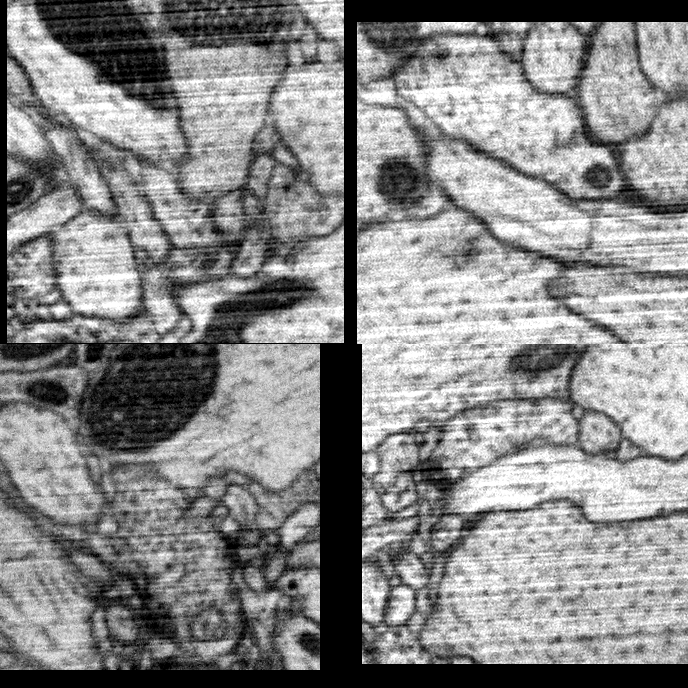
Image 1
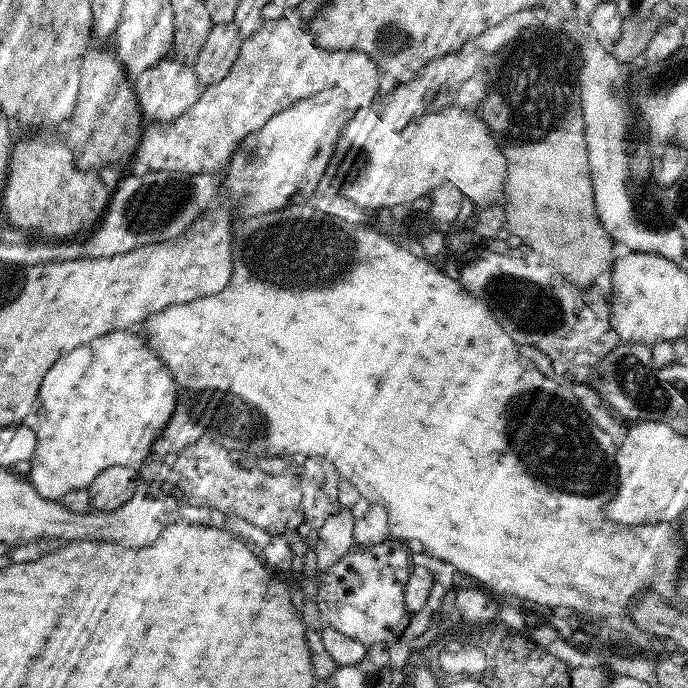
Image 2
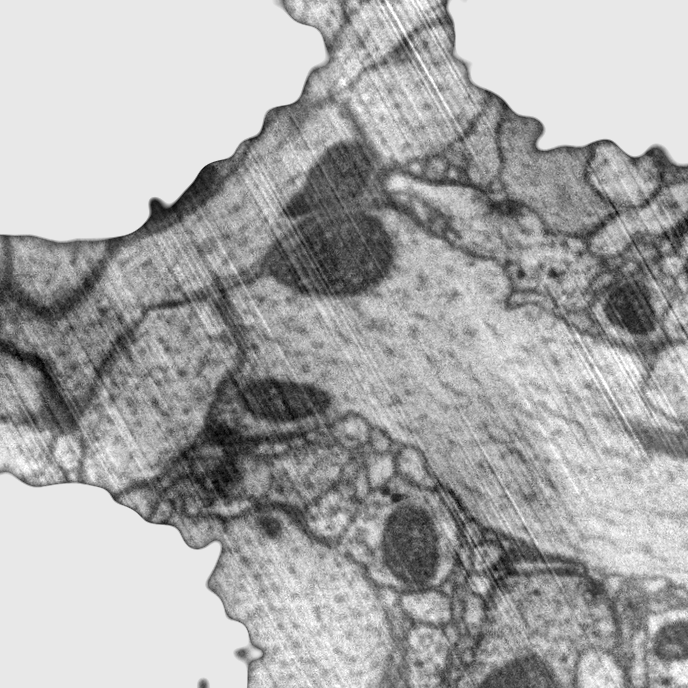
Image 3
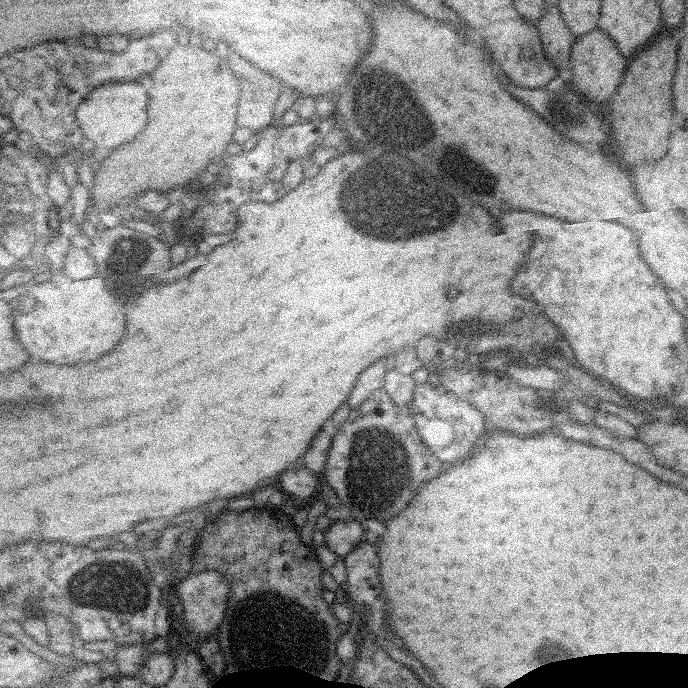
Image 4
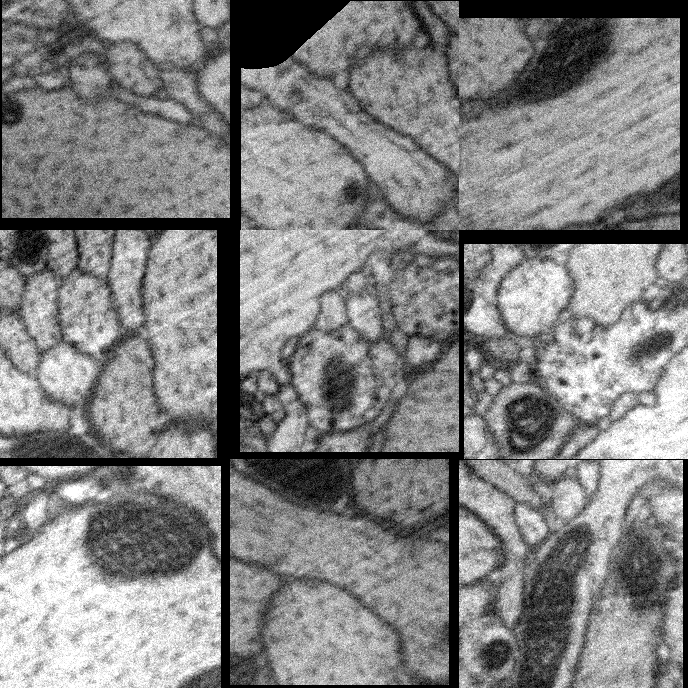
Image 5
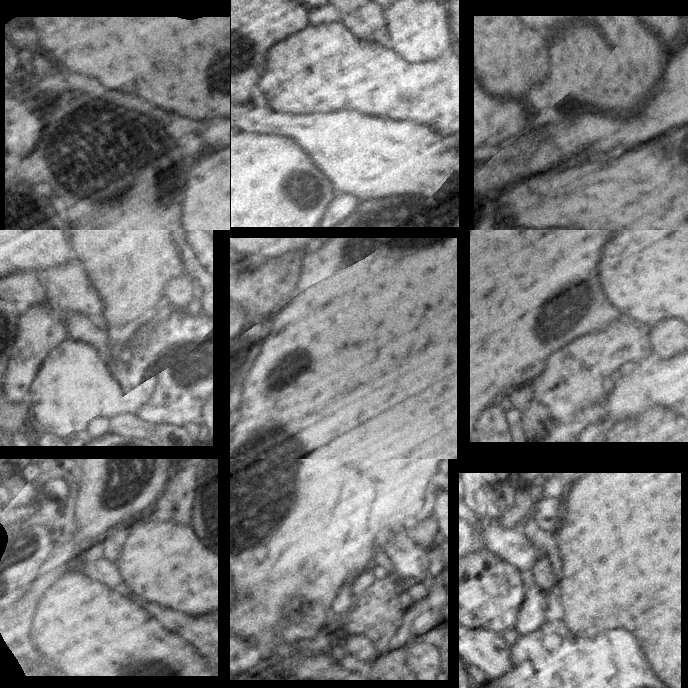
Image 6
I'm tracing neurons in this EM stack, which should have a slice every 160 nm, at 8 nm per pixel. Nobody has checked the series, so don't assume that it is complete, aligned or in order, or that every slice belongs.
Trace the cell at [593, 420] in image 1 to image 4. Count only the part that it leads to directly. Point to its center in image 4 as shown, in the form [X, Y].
[674, 445]

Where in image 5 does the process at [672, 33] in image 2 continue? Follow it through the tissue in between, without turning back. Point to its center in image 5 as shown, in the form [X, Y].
[532, 524]

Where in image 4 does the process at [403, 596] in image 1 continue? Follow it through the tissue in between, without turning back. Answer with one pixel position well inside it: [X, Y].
[343, 536]

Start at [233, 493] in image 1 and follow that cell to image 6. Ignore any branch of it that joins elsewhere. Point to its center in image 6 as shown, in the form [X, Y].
[410, 560]

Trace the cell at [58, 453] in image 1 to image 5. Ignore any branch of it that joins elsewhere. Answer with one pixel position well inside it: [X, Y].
[476, 56]

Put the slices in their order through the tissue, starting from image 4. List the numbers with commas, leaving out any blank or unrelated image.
4, 3, 5, 2, 6, 1

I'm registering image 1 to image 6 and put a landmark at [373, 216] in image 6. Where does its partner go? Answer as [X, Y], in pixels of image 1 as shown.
[428, 227]

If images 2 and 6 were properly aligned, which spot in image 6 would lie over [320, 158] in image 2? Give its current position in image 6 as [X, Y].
[315, 170]

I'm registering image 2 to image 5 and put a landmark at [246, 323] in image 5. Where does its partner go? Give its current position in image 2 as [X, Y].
[464, 523]

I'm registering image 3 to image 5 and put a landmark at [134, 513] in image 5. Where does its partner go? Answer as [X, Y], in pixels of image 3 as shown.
[318, 216]

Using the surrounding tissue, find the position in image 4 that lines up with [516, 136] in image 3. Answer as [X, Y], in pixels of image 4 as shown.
[227, 79]

